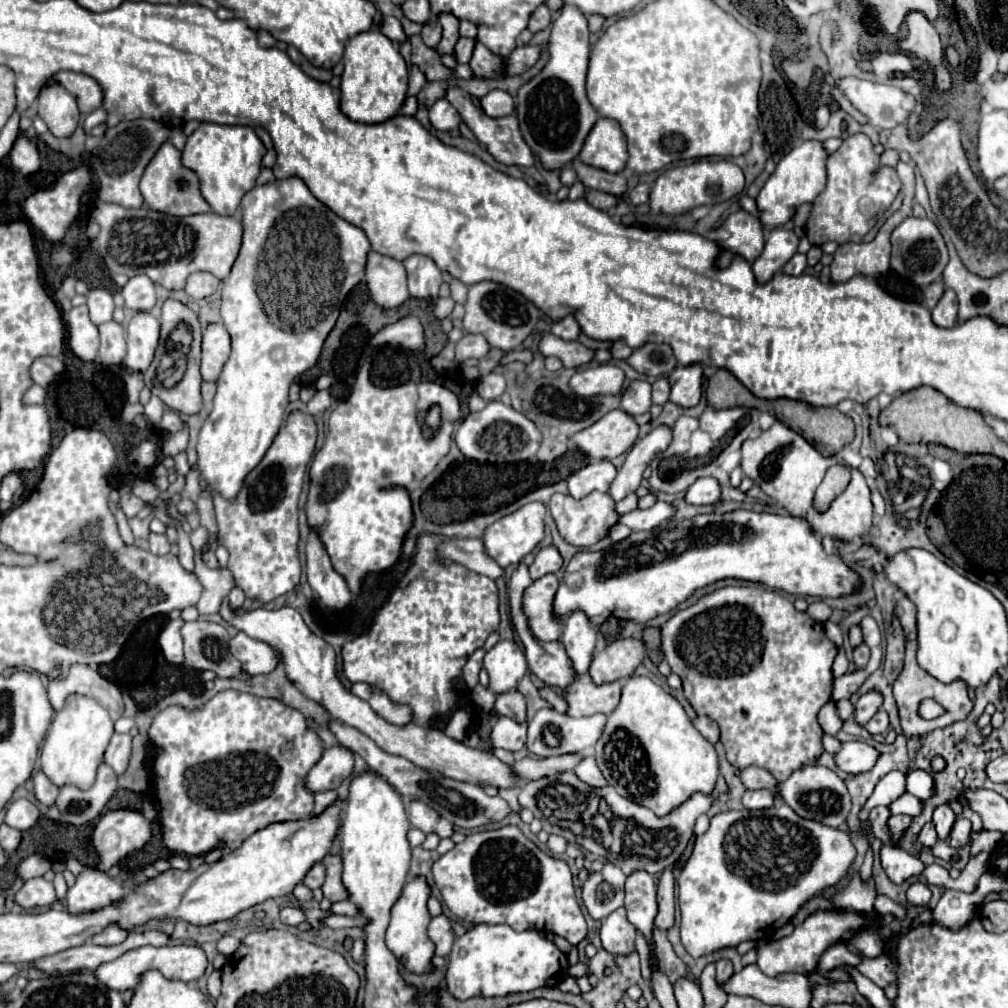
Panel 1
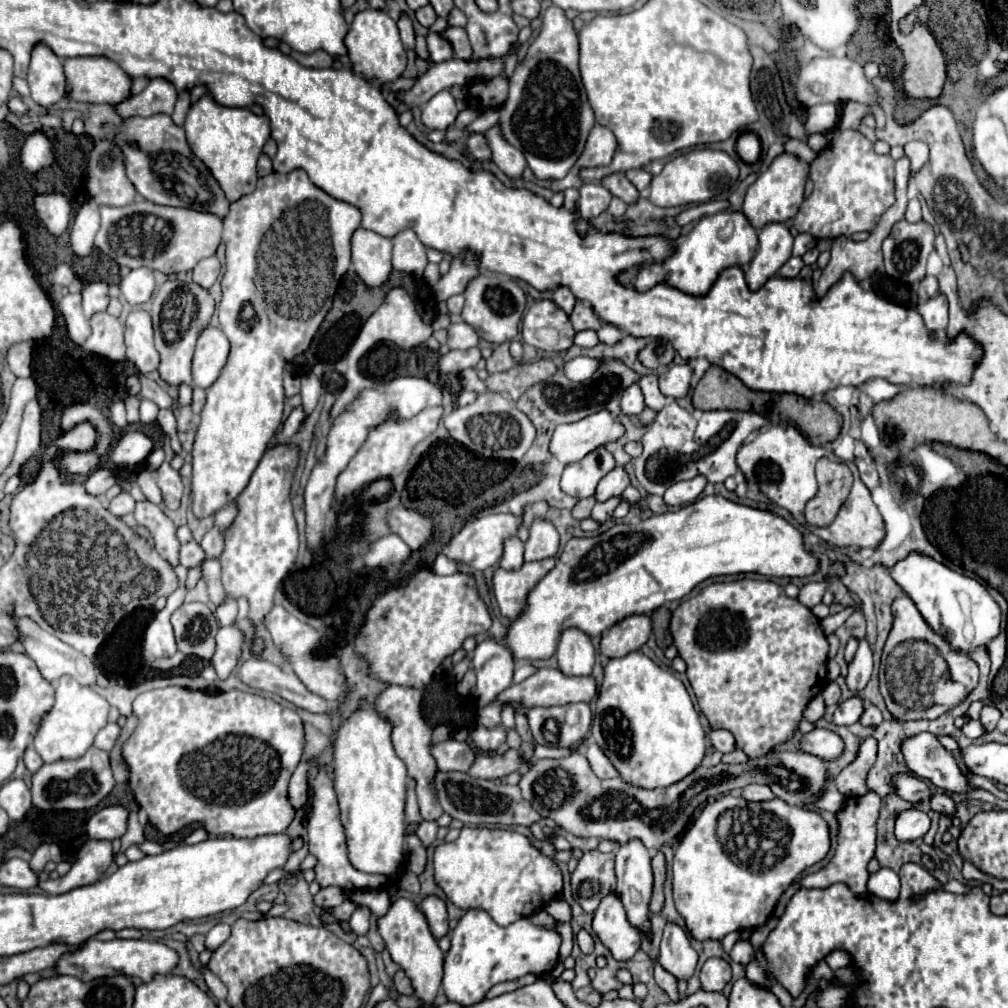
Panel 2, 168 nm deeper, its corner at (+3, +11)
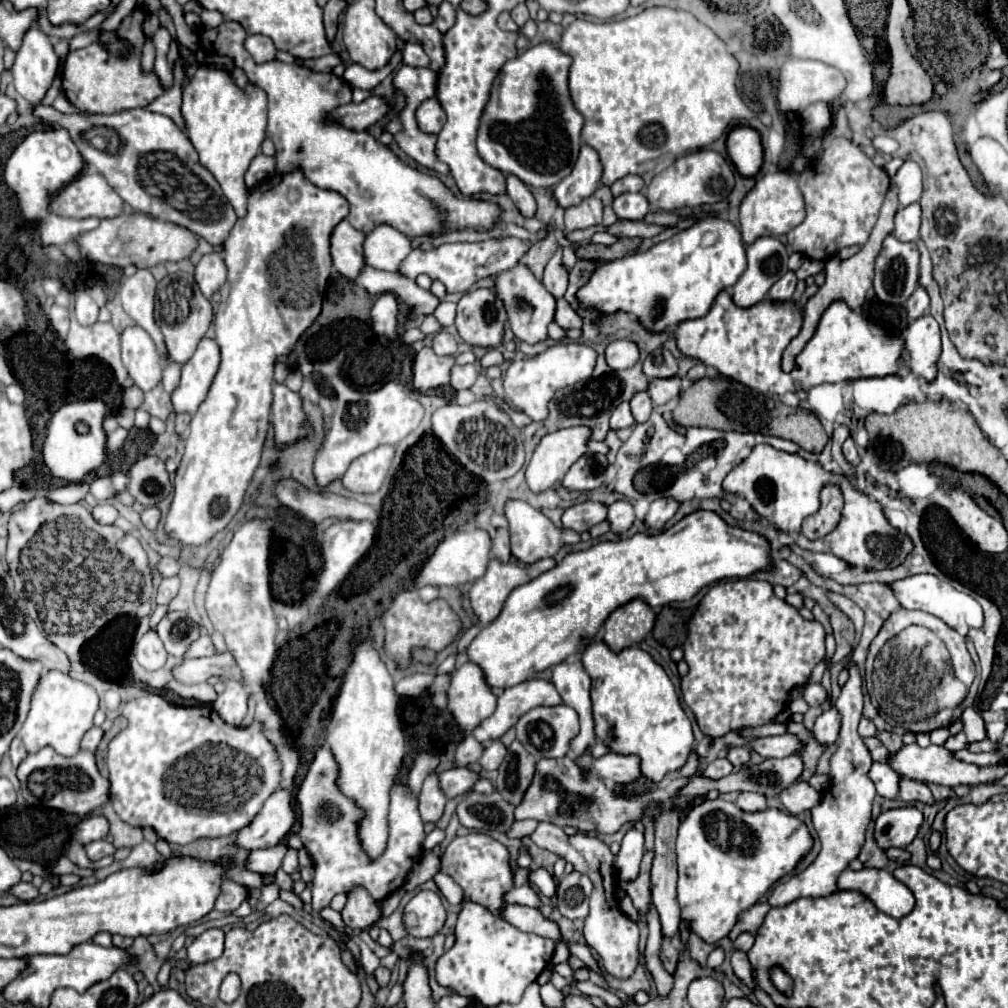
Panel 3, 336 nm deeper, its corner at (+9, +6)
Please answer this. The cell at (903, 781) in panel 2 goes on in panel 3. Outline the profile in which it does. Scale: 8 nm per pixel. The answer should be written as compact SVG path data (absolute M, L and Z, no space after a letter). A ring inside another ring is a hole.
M872 763L870 771L868 771L870 781L876 785L878 795L886 797L886 799L896 799L898 797L898 773L894 773L894 769L890 769L888 763Z

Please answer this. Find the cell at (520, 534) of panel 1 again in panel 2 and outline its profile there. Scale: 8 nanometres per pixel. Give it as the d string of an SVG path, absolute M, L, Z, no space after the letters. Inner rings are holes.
M488 514L488 516L478 516L472 518L450 542L446 548L446 554L456 560L456 562L466 562L472 564L474 570L486 570L494 564L500 562L500 556L504 552L504 540L508 536L516 536L518 528L522 526L522 518L514 514Z

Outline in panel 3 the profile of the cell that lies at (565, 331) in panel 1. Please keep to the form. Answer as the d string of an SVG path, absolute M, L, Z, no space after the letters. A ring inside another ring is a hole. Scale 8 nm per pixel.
M559 246L552 255L552 259L548 261L548 265L544 267L544 277L542 283L544 287L558 299L564 295L566 287L568 287L568 271L562 267L563 247Z

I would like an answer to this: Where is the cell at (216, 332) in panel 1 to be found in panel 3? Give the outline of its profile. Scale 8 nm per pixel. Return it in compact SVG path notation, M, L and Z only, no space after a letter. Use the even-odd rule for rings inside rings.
M202 339L186 365L182 367L182 377L172 393L174 413L194 415L198 405L204 401L216 371L220 365L220 347L214 339Z

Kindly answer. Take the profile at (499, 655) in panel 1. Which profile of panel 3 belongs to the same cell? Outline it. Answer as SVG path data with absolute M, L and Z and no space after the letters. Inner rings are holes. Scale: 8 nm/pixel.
M464 663L452 673L446 695L448 709L454 715L454 725L466 735L496 709L496 697L486 685L482 669L474 663Z

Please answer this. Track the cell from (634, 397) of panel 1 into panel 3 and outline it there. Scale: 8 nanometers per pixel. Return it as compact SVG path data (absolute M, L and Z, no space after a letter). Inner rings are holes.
M622 403L616 407L616 411L612 413L610 417L610 429L618 431L618 429L624 429L624 427L630 427L634 423L634 417L630 413L630 405L628 403Z

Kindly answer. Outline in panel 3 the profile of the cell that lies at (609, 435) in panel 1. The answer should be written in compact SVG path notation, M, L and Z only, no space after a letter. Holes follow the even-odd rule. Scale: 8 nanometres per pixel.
M588 427L560 429L542 437L526 467L526 483L530 491L542 493L554 483L560 483L572 463L586 453L588 437Z

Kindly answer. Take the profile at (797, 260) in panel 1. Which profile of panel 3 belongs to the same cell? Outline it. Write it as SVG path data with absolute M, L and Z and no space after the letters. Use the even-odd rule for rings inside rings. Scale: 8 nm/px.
M788 271L778 283L774 283L774 287L770 289L768 293L768 299L770 301L776 301L776 303L784 303L784 301L790 301L792 299L792 293L796 289L796 275L792 271Z

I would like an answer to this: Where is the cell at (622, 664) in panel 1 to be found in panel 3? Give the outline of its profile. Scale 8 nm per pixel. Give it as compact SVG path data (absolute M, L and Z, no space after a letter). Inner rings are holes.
M632 599L620 605L604 623L602 639L614 649L622 651L634 643L640 643L654 627L656 613L642 599Z

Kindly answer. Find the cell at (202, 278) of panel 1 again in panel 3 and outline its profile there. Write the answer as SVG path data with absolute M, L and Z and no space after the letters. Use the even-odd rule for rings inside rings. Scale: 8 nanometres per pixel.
M208 253L200 259L194 271L194 279L200 291L210 299L226 281L226 265L220 253Z

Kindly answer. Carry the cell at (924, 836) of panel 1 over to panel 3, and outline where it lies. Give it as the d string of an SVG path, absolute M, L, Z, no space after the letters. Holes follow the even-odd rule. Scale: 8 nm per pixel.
M916 807L888 809L876 817L874 839L880 849L906 847L916 837L922 825L922 813Z

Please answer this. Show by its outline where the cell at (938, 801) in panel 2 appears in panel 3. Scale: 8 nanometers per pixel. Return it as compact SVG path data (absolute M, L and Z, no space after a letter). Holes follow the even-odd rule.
M900 779L900 793L898 797L902 801L922 801L922 803L934 803L934 797L930 789L918 781L910 779Z

